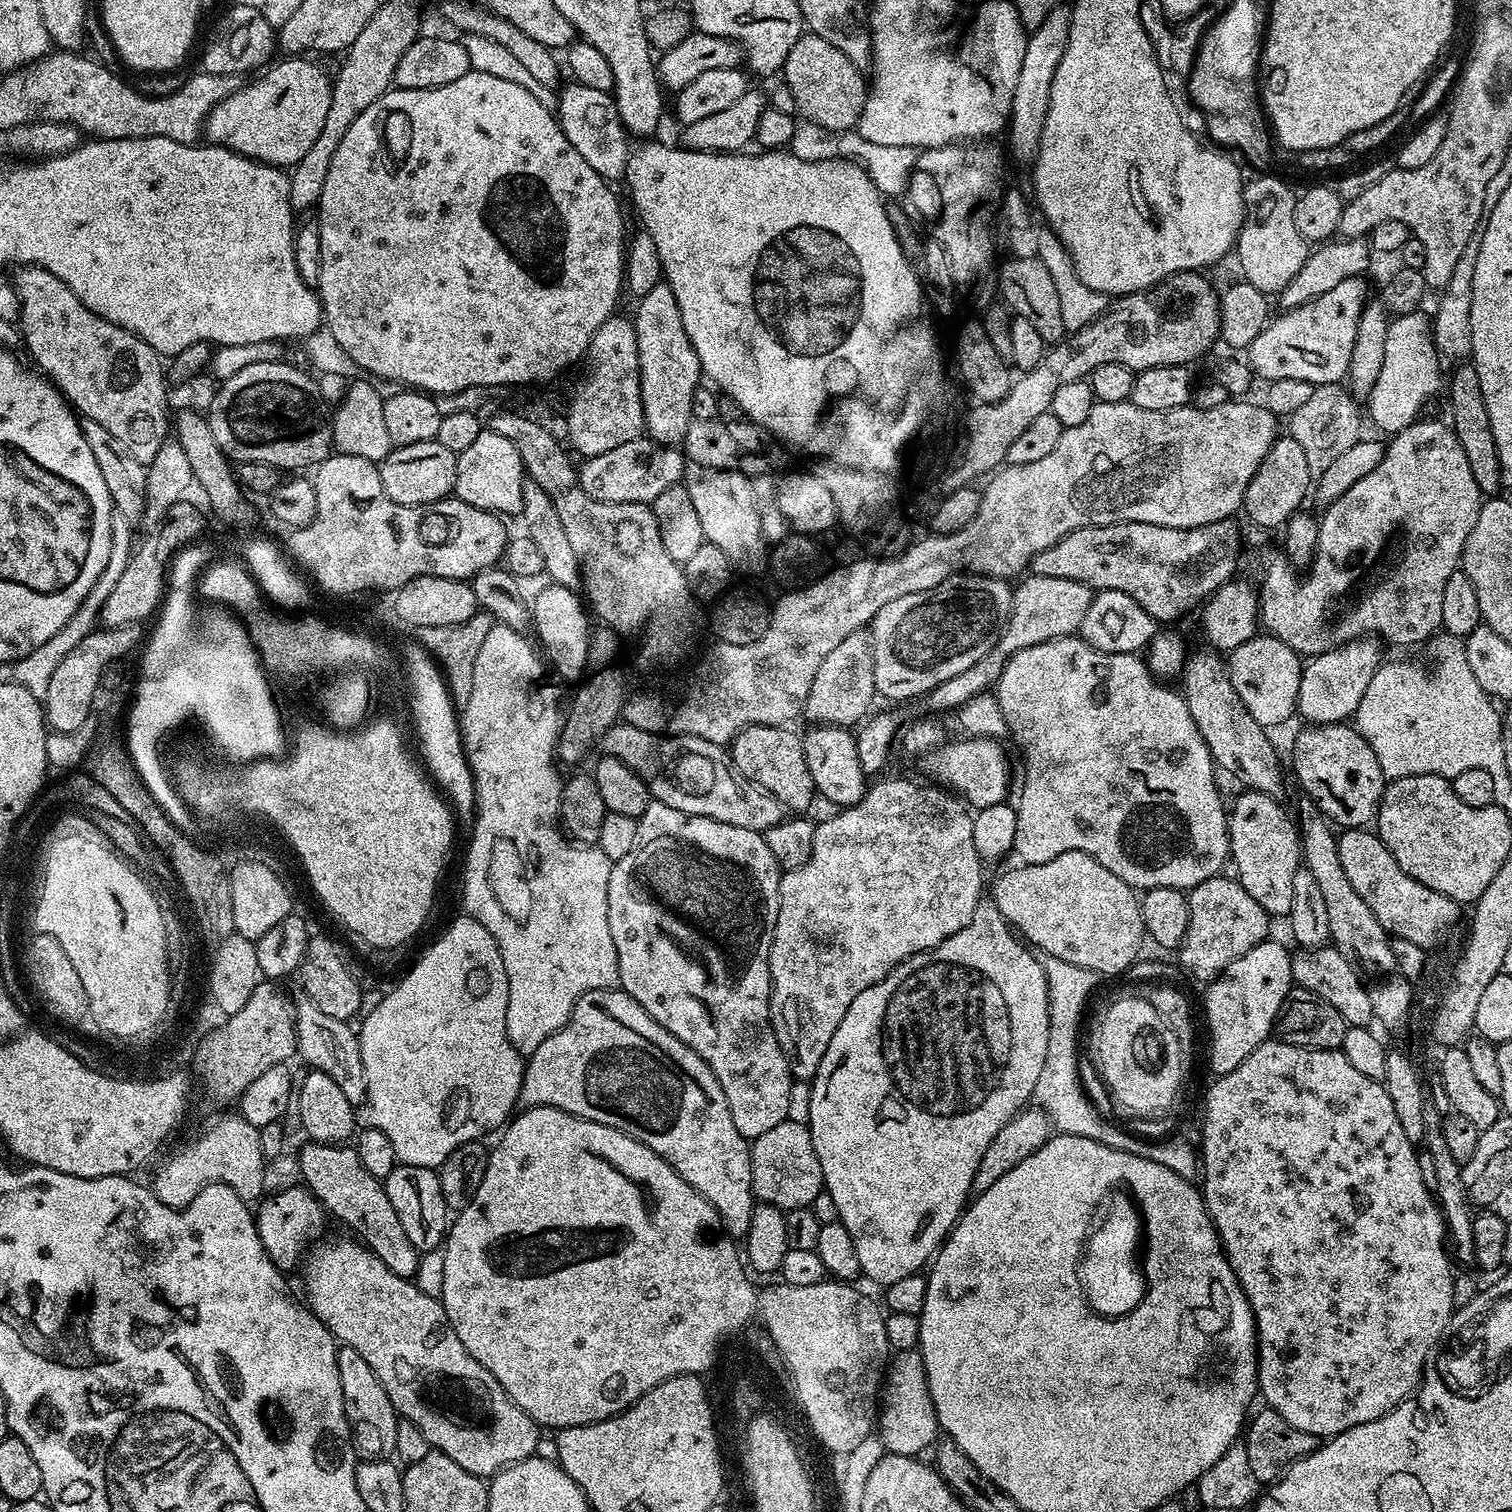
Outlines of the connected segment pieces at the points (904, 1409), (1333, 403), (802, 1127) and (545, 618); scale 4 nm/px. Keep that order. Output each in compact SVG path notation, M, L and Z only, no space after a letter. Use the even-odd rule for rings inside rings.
M917 1349L896 1352L889 1361L878 1400L878 1435L885 1453L894 1456L919 1457L928 1447L935 1445L940 1424L930 1398L926 1382L925 1364Z
M1343 383L1317 384L1314 387L1312 397L1310 397L1309 401L1301 405L1301 407L1289 417L1289 435L1291 435L1294 440L1298 442L1298 446L1301 446L1302 450L1305 451L1306 463L1309 465L1310 474L1314 480L1319 479L1323 471L1325 471L1339 455L1350 450L1350 447L1354 446L1354 442L1361 439L1360 416L1362 420L1362 414L1361 411L1359 414L1357 407L1359 407L1359 405L1355 397Z
M795 1118L782 1121L774 1130L766 1130L756 1140L751 1141L752 1150L752 1195L762 1205L773 1204L779 1210L790 1208L807 1208L812 1205L814 1198L824 1191L822 1166L818 1166L818 1154L814 1154L814 1142L807 1123L800 1124Z
M549 583L547 587L537 594L536 604L534 600L530 608L531 623L534 628L536 624L536 632L540 635L539 647L547 663L556 667L556 672L562 679L579 682L584 679L589 667L588 651L592 641L590 627L588 628L589 609L581 597L581 601L576 597L577 593L573 589L554 583Z

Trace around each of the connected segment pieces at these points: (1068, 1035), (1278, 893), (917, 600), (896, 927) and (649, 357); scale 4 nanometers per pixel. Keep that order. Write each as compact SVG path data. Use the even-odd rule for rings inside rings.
M1044 956L1042 963L1050 1001L1050 1042L1042 1074L1038 1074L1035 1103L1046 1113L1057 1133L1094 1138L1114 1150L1138 1154L1138 1158L1150 1158L1150 1162L1162 1162L1162 1166L1174 1170L1174 1174L1184 1180L1195 1181L1198 1176L1198 1152L1184 1138L1139 1140L1138 1137L1107 1124L1100 1117L1099 1110L1092 1105L1091 1098L1084 1093L1084 1084L1080 1081L1080 1052L1076 1049L1076 1039L1080 1036L1080 1015L1084 1012L1084 1003L1087 1002L1088 995L1102 983L1100 973L1086 970L1086 966L1074 966L1074 962L1062 962L1062 958L1053 956Z
M1251 790L1241 791L1241 796L1237 798L1236 805L1231 805L1228 817L1228 850L1230 853L1231 867L1236 867L1234 871L1235 879L1240 885L1262 906L1262 910L1268 912L1269 917L1287 917L1294 906L1294 874L1302 867L1302 853L1300 850L1300 833L1295 819L1288 817L1288 812L1279 803L1277 797L1267 796L1265 792L1253 792Z
M961 574L942 582L942 586L934 586L934 590L906 594L882 606L870 625L877 693L888 700L924 698L942 682L954 678L954 674L970 670L970 666L988 653L1003 634L1012 613L1012 590L1013 585L999 576Z
M880 780L877 784L873 783L857 804L837 811L837 816L816 824L812 853L806 866L787 869L780 877L778 922L772 931L770 946L770 1018L774 1038L782 1054L786 1054L788 1068L797 1081L811 1082L816 1076L822 1054L826 1054L826 1046L830 1046L830 1038L834 1038L834 1030L838 1030L842 1018L846 1018L846 1010L850 1010L850 1002L854 1002L854 998L858 998L862 990L886 978L886 974L893 972L903 960L908 960L920 952L930 952L940 947L942 942L946 942L946 938L961 932L974 918L974 908L982 903L980 891L983 888L985 891L986 880L984 884L984 876L980 873L982 859L974 846L973 813L961 797L931 783L923 783L916 785L908 780Z
M667 282L653 286L635 304L634 323L640 363L640 389L644 403L644 427L647 435L657 444L680 446L684 443L684 433L689 424L693 423L694 390L702 384L698 354L690 338L686 338L674 290L670 290Z

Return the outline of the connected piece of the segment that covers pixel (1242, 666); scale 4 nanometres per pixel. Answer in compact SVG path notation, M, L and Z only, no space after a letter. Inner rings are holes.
M1257 634L1232 651L1226 663L1229 680L1234 690L1238 690L1242 706L1254 714L1254 722L1272 730L1275 724L1286 723L1292 712L1294 716L1300 689L1302 657L1293 648L1286 646L1286 642L1271 634Z

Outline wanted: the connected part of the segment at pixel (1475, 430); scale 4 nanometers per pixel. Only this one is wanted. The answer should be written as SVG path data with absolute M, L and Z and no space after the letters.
M1471 362L1458 363L1451 369L1452 381L1448 380L1448 404L1452 407L1450 426L1462 442L1462 450L1470 461L1470 471L1474 474L1474 482L1478 482L1481 493L1496 494L1501 491L1500 459L1498 446L1494 442L1494 430L1490 430L1490 414L1486 414L1486 398L1482 398L1482 382L1478 382L1478 370Z

